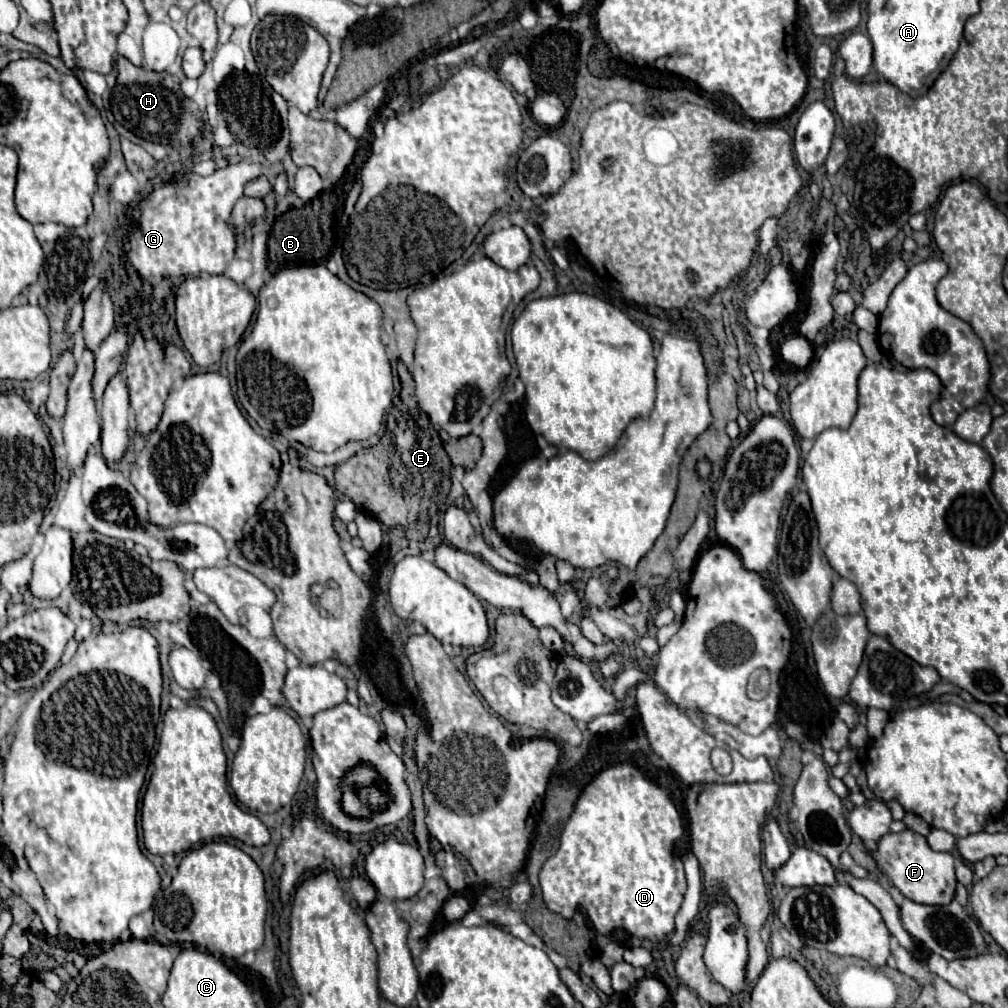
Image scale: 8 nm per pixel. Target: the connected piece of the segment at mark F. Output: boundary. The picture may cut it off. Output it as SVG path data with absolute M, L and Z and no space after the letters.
M904 830L900 834L888 834L884 836L884 840L880 840L878 844L878 864L880 868L890 876L892 884L910 900L918 902L918 904L930 904L930 906L944 906L950 904L954 898L954 888L956 888L956 876L954 876L954 856L948 852L934 852L928 844L926 838L912 832L912 830Z

